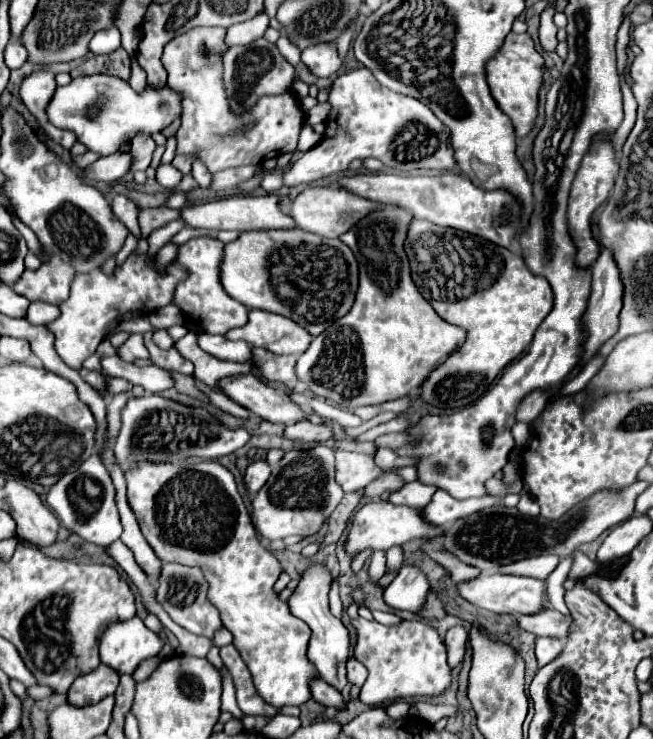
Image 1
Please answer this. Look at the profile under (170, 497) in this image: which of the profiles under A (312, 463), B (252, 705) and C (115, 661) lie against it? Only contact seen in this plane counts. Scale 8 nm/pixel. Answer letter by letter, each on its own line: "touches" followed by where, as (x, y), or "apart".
A: touches (254, 526)
B: touches (250, 673)
C: apart

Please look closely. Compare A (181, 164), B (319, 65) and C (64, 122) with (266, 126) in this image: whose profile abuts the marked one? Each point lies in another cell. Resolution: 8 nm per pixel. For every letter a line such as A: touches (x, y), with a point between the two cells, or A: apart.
A: touches (187, 153)
B: apart
C: touches (179, 96)

